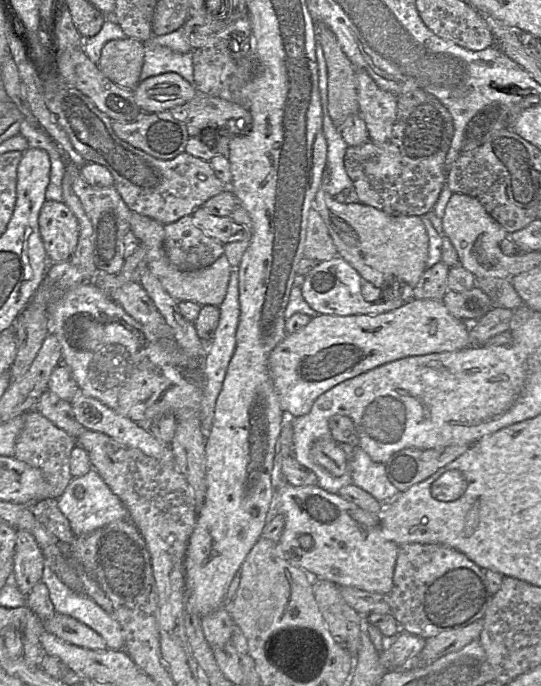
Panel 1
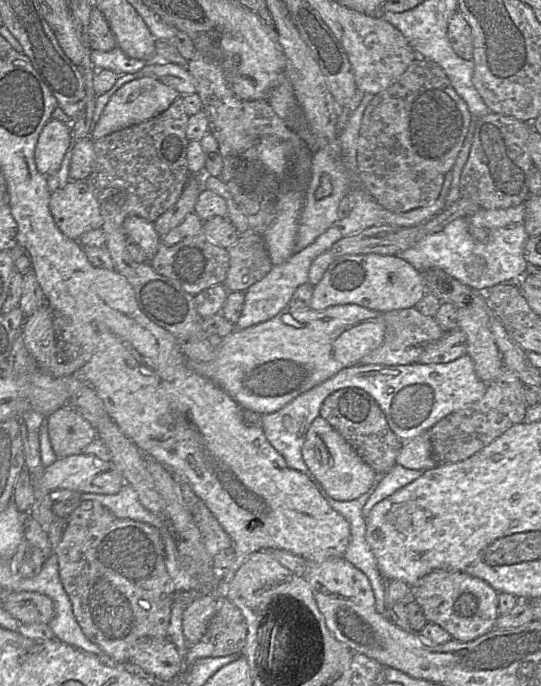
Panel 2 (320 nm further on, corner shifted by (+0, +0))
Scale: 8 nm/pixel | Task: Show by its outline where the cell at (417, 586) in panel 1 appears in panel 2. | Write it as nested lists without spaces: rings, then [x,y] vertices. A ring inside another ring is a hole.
[[[436,569],[410,587],[428,622],[438,624],[453,639],[467,642],[495,628],[498,614],[498,592],[484,580],[461,571]]]

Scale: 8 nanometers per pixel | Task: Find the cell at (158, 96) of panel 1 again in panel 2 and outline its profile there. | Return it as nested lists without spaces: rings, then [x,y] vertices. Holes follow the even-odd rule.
[[[141,77],[129,81],[123,84],[111,96],[98,122],[94,125],[90,138],[93,141],[97,141],[113,132],[156,117],[167,110],[173,101],[178,97],[179,94],[176,90],[151,77]]]

